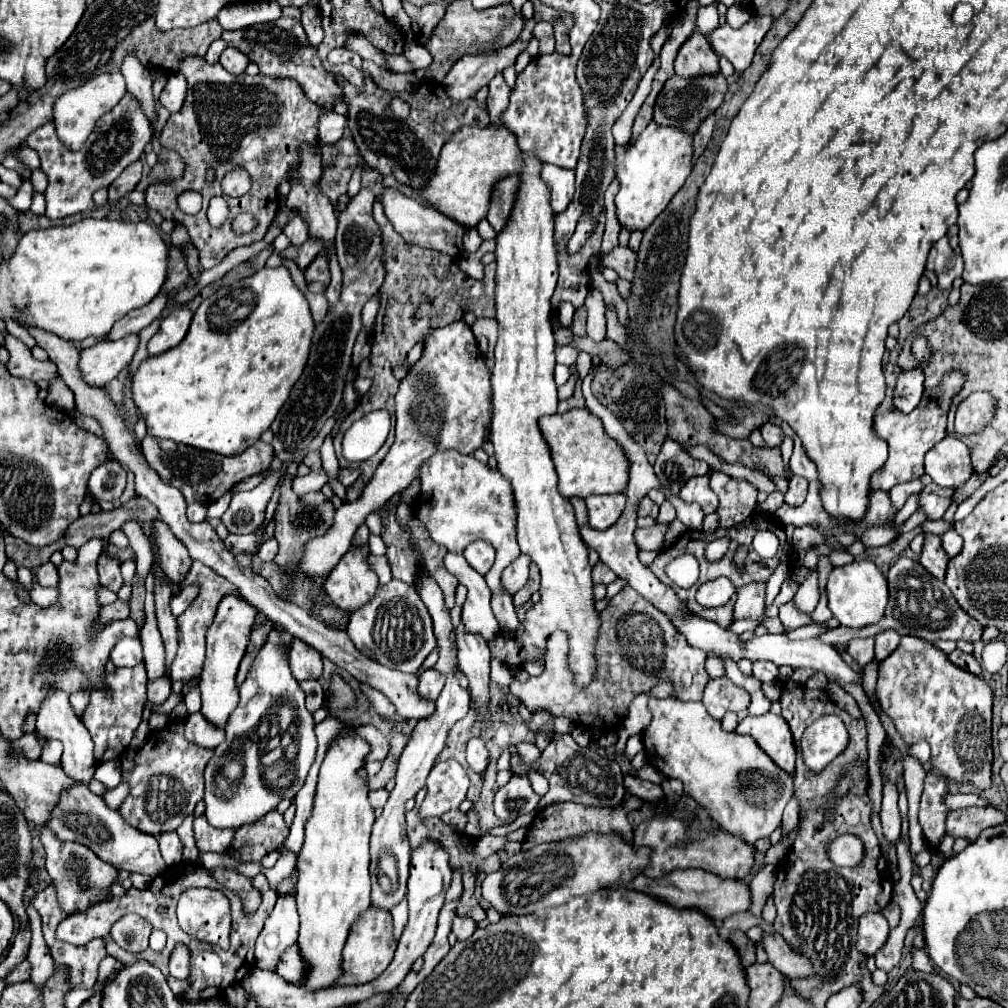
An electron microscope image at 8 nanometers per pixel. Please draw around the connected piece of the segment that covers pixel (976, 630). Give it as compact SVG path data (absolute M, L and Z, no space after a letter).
M900 557L896 563L892 563L888 571L888 605L886 605L884 617L878 623L862 627L862 629L836 627L824 633L820 639L826 641L828 645L848 643L856 637L874 637L876 633L882 633L884 629L894 629L900 635L914 635L928 643L934 643L940 639L952 639L952 641L964 639L964 641L974 643L982 639L982 631L984 631L984 627L974 617L970 617L968 613L960 609L954 595L946 587L946 583L926 573L926 569L910 557Z

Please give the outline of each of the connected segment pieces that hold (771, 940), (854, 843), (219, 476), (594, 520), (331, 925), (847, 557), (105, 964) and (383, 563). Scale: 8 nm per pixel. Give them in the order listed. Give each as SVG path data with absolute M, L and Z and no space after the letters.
M764 933L760 943L768 955L768 963L772 963L784 977L796 979L810 973L810 961L806 961L806 957L798 957L798 953L778 937L778 933Z
M840 835L826 847L826 855L836 867L852 867L862 861L862 841L854 835Z
M146 435L142 443L142 453L148 465L162 477L164 483L182 491L186 503L202 503L206 507L212 505L216 499L220 499L224 493L228 493L242 479L262 473L272 463L272 457L274 457L272 445L264 441L256 441L242 455L224 457L218 453L178 445L174 441L154 441L150 435Z
M624 493L616 495L590 495L584 499L586 509L588 509L588 525L594 529L608 529L618 521L622 515L622 509L626 505Z
M342 733L338 735L322 761L320 773L318 773L318 787L314 797L314 809L310 819L304 827L304 845L298 853L296 861L296 873L298 873L298 885L296 885L296 907L300 915L300 933L298 933L298 947L308 963L308 975L304 989L326 989L340 977L340 961L342 961L342 947L346 943L350 925L360 917L362 911L370 907L370 829L374 823L374 809L368 801L368 779L358 777L358 771L366 765L366 753L370 753L370 743L362 739L360 735Z
M834 551L828 557L834 567L844 566L852 563L855 557L844 551Z
M107 955L105 959L103 959L100 963L99 970L98 970L98 979L97 981L102 981L109 976L115 969L115 964L117 960L114 959L112 956Z
M372 555L370 557L370 565L372 569L376 569L378 577L380 577L380 585L386 585L390 579L392 579L392 571L390 571L390 563L386 557L376 557Z

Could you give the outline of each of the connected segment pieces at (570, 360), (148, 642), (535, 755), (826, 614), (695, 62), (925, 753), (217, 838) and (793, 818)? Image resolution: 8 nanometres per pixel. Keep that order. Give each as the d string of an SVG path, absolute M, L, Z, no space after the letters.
M571 345L568 346L556 346L555 357L556 362L571 366L576 363L579 354L579 349Z
M150 571L145 580L144 610L146 623L140 629L140 641L144 647L144 665L148 671L148 679L158 679L166 673L164 667L164 643L160 637L160 631L156 627L155 603L154 603L154 572Z
M521 742L516 745L519 755L524 763L532 763L537 761L542 751L533 743Z
M826 593L822 595L822 599L820 599L820 603L818 603L818 607L814 609L814 613L812 613L810 619L812 619L812 623L826 623L826 621L832 619L830 609L826 609Z
M692 33L690 41L682 45L676 57L676 75L684 79L702 77L702 75L718 75L718 57L714 57L714 51L710 49L710 43L702 33Z
M918 741L918 743L914 743L914 745L910 747L910 753L912 753L920 763L924 763L924 761L928 761L928 757L930 757L930 745L926 745L926 741Z
M196 817L194 819L194 837L196 845L202 853L212 851L212 853L222 853L226 845L230 845L234 831L232 829L214 829L208 825L206 817Z
M796 797L790 799L790 803L784 809L784 819L782 819L782 839L788 837L798 825L798 801Z

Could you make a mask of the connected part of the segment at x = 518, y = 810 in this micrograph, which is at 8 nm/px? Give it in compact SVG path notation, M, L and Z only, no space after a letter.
M512 777L496 791L494 815L504 823L512 823L518 815L534 811L538 801L540 797L534 793L528 777Z

